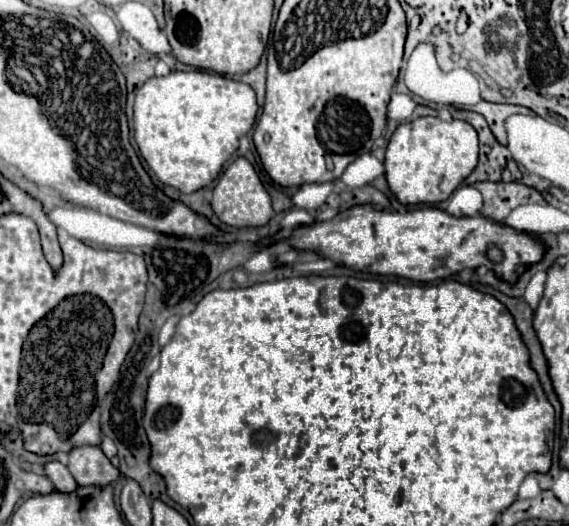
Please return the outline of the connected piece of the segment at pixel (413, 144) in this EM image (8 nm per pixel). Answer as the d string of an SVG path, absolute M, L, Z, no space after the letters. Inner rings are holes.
M419 117L399 125L391 135L385 153L385 177L403 205L441 203L469 177L477 165L477 155L477 131L467 121Z

